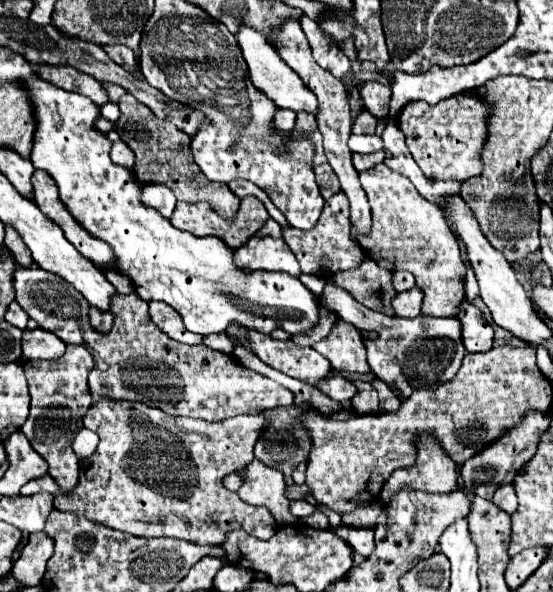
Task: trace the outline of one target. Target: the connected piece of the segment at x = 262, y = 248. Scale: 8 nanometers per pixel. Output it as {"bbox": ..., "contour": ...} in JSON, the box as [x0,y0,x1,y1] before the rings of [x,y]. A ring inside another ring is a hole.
{"bbox":[233,218,301,276],"contour":[[[271,218],[245,246],[235,250],[233,258],[235,266],[241,266],[241,270],[273,270],[287,272],[291,276],[301,274],[297,258],[293,258],[293,252],[281,238],[281,226]]]}

